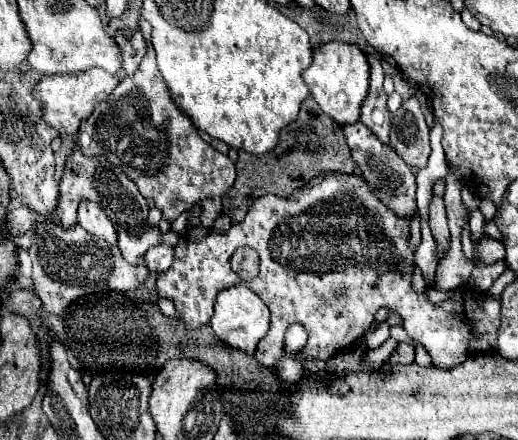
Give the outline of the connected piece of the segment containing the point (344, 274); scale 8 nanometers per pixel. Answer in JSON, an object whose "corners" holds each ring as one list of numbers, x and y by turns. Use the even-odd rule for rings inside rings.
{"corners":[[329,172,313,178,305,186,293,190,291,196,275,196,265,194,257,198,247,212,243,222,231,224,227,232,209,232,199,242,179,238,175,244,175,258,167,274,157,278,157,298,169,298,175,304,179,320,189,328,197,330,211,320,213,314,213,300,219,290,235,284,249,286,269,308,271,324,263,340,255,348,255,358,263,366,275,366,279,358,285,354,285,330,289,324,297,322,303,324,307,330,307,344,295,354,297,360,301,358,315,358,315,360,329,360,339,350,351,348,357,340,365,335,375,320,375,314,383,306,391,308,403,318,405,330,411,338,421,342,425,350,431,354,433,364,439,368,453,368,455,364,463,362,473,352,487,352,497,348,497,328,499,328,499,300,487,298,483,300,481,308,477,300,455,292,455,300,443,304,431,304,423,294,413,292,411,288,411,274,413,274,413,250,407,246,409,236,409,220,391,214,375,194,367,190,367,182,363,176,341,176,339,172],[249,246,257,250,261,258,261,270,253,280,237,280,237,274,231,270,231,256,237,248],[331,290,347,290,347,298,343,302,335,302,331,298]]}

